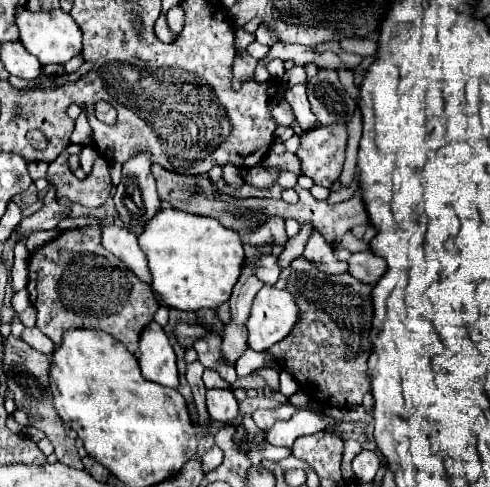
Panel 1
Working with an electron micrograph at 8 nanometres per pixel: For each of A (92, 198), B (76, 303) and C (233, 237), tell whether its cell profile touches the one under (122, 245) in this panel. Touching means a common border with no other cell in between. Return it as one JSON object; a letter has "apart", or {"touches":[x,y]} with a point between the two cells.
{"A":"apart","B":{"touches":[121,260]},"C":{"touches":[146,259]}}

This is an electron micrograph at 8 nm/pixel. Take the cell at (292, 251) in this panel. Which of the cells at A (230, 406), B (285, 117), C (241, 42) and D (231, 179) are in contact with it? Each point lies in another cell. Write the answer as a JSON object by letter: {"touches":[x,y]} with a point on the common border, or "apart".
{"A":"apart","B":"apart","C":"apart","D":"apart"}

